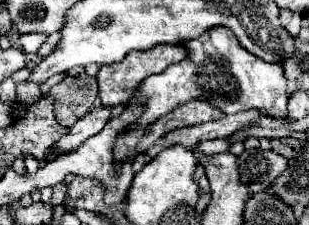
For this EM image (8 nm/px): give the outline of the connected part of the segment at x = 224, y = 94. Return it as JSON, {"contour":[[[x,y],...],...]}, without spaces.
{"contour":[[[212,27],[210,31],[202,33],[198,39],[188,39],[186,43],[180,43],[188,55],[176,63],[170,65],[166,71],[146,77],[138,91],[134,91],[132,99],[126,103],[126,109],[130,109],[132,103],[140,103],[140,117],[116,137],[114,145],[114,169],[120,171],[122,163],[128,161],[128,157],[134,153],[134,147],[138,147],[142,135],[150,129],[154,121],[170,113],[174,107],[188,103],[188,101],[206,101],[226,115],[246,111],[250,107],[264,109],[270,117],[286,117],[286,79],[280,63],[266,63],[264,59],[258,59],[254,53],[240,47],[236,35],[228,27]]]}

